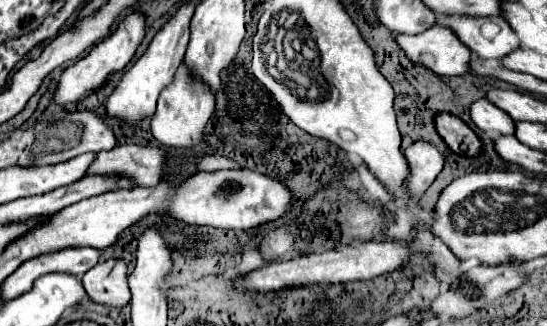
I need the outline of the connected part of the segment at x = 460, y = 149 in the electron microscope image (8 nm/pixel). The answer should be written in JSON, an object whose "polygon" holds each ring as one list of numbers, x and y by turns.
{"polygon":[[435,113,433,123,439,137,449,145,453,153,469,155,469,157,479,153,481,143,477,135,459,117,453,117,451,113]]}

